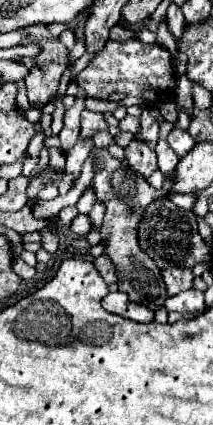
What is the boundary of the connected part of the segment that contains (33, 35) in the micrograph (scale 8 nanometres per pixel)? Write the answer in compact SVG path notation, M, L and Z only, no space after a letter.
M44 24L28 26L24 32L26 38L20 42L20 46L40 46L40 52L36 54L36 66L30 68L28 76L24 78L28 100L48 102L56 94L64 70L70 66L68 48L58 40L58 36L52 36Z

